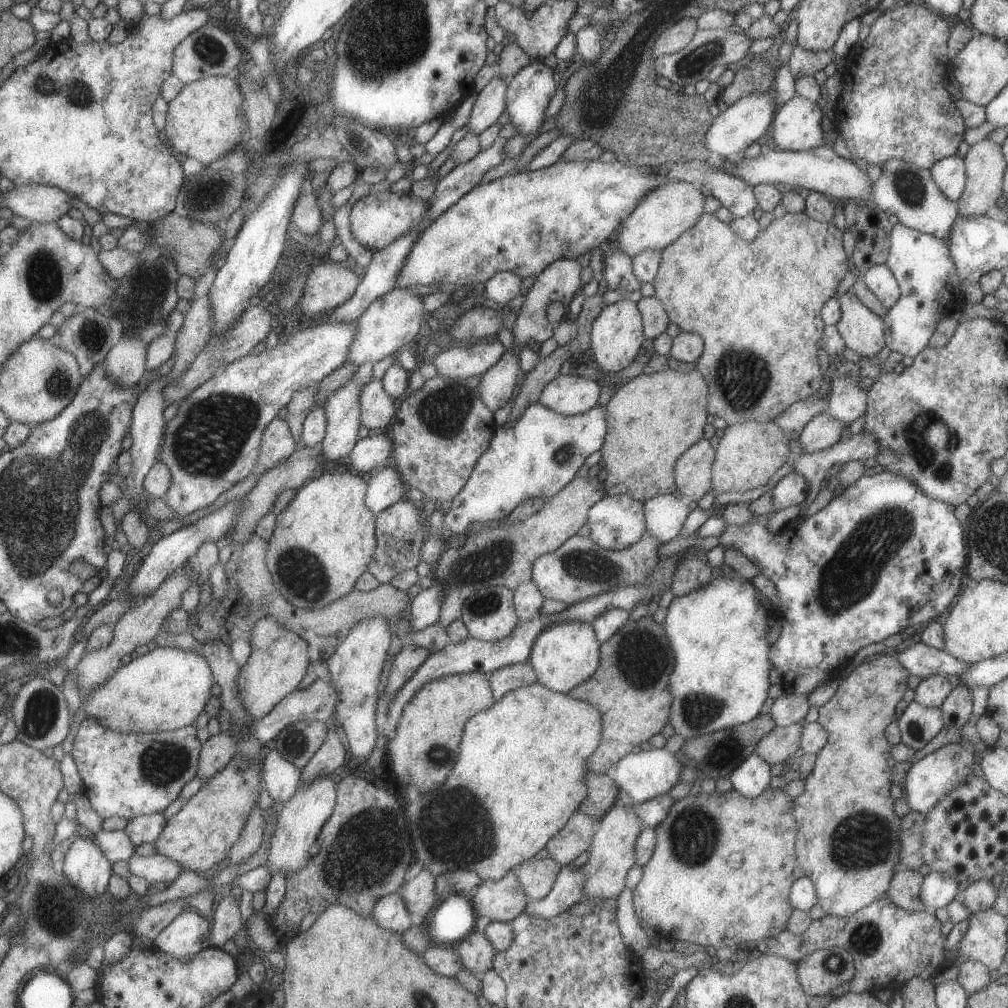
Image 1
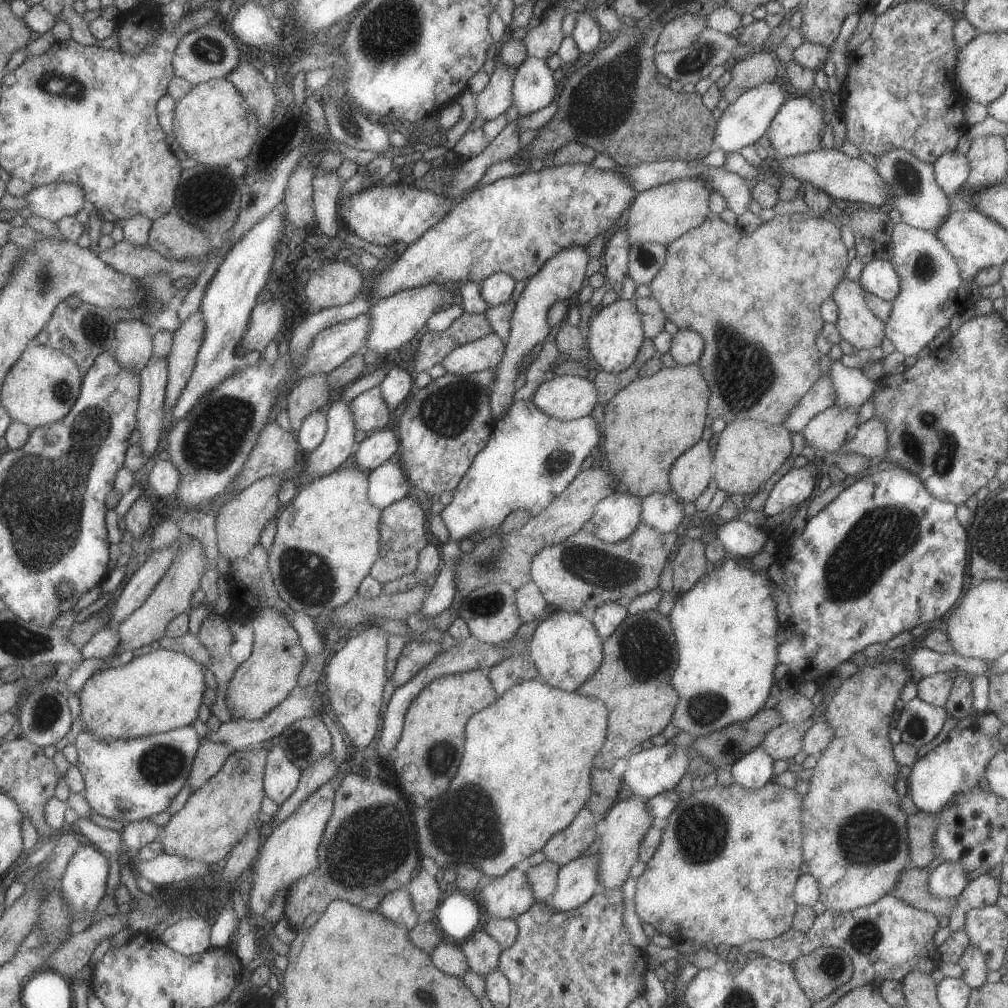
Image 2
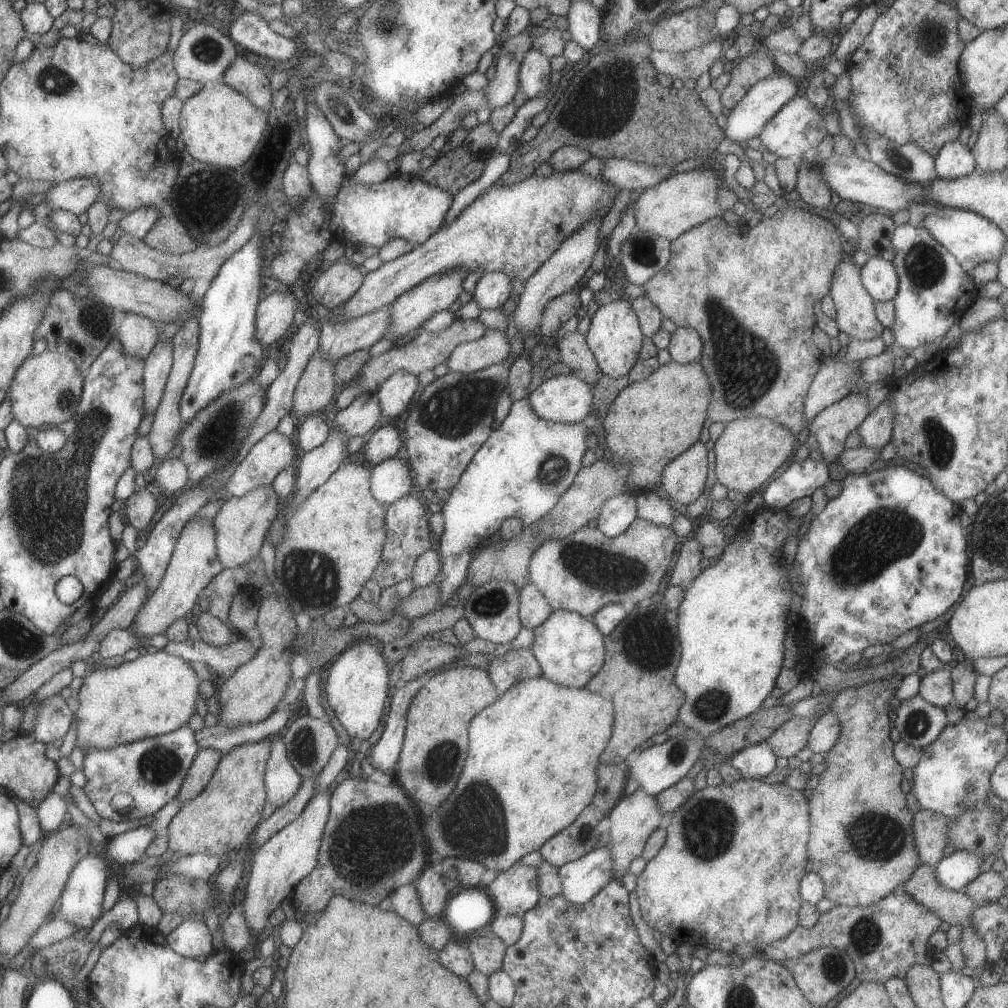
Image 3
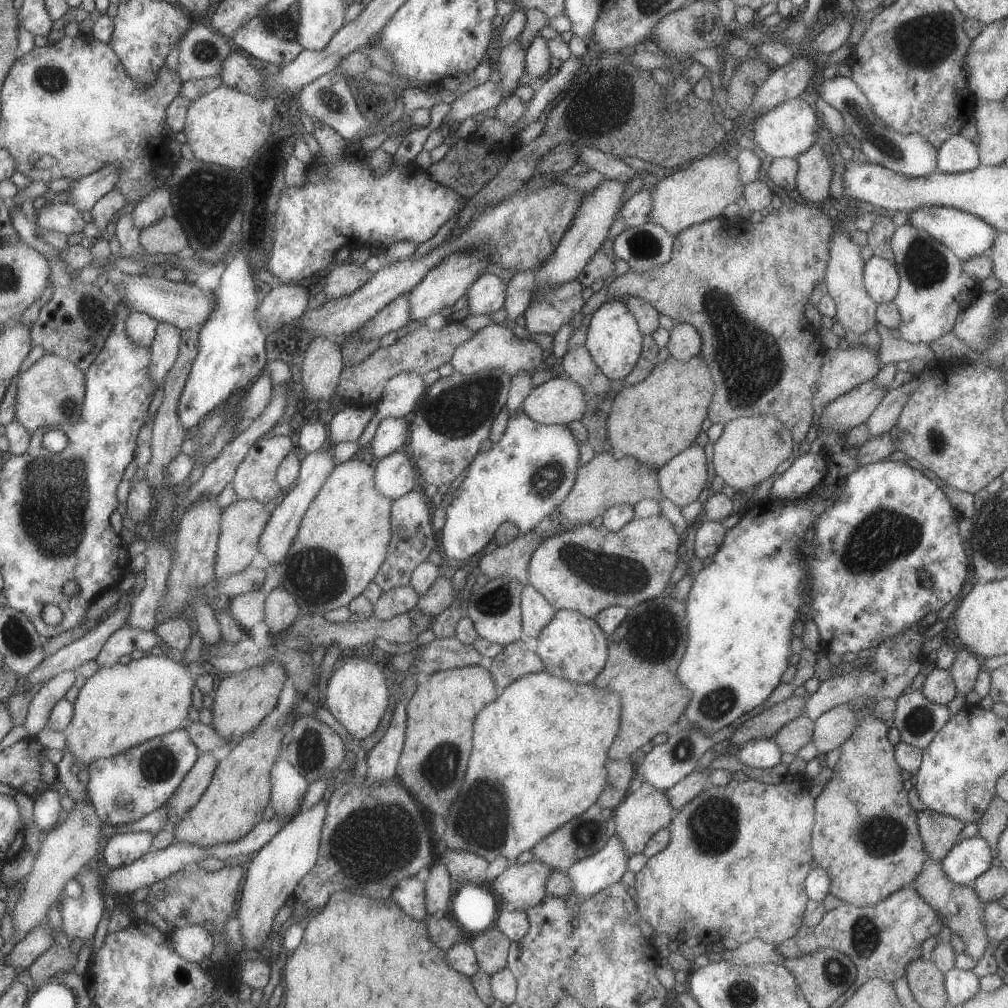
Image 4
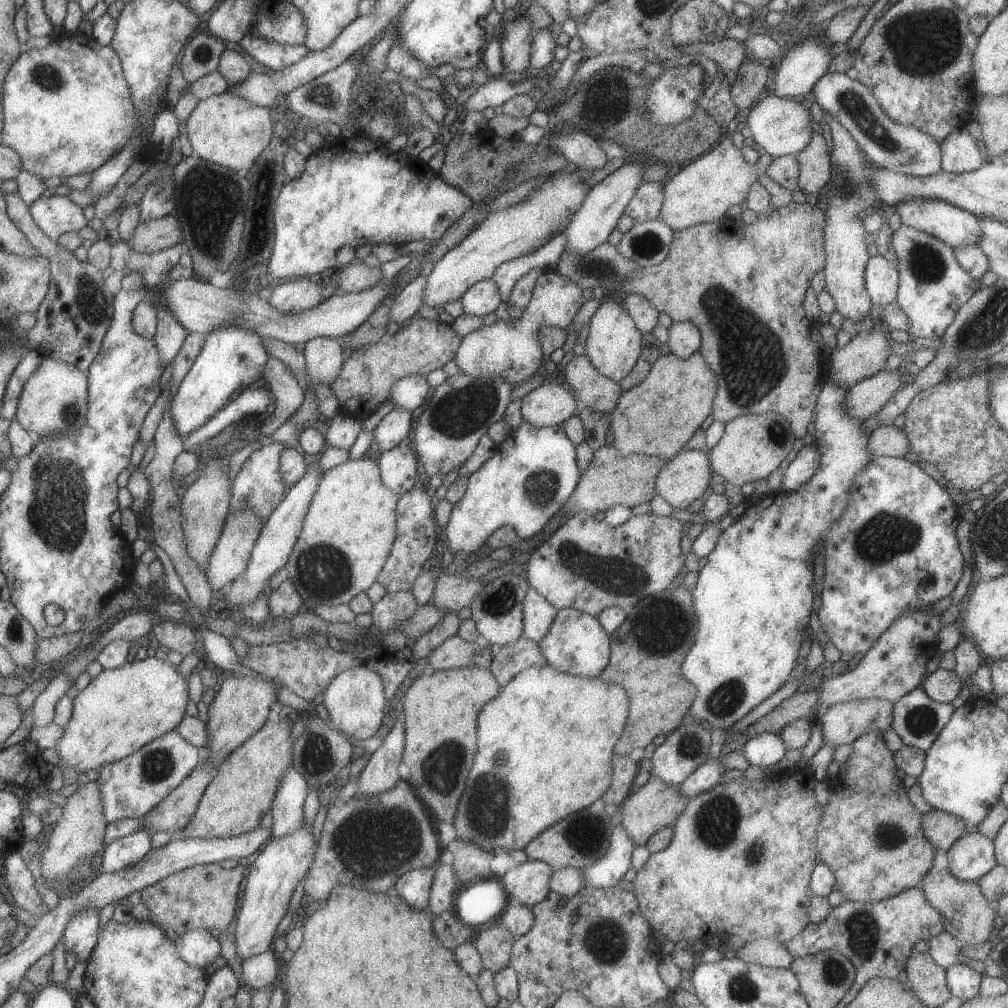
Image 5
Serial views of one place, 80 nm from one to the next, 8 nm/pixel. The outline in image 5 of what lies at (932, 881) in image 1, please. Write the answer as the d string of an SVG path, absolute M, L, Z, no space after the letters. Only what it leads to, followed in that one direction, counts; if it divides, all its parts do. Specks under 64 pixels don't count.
M966 833L947 850L949 874L961 882L973 882L998 864L992 841L981 834Z

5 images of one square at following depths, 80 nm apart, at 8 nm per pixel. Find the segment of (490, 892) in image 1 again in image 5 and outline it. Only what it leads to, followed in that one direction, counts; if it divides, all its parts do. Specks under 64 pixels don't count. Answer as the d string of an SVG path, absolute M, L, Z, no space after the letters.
M528 859L497 878L502 882L508 896L517 897L520 903L531 906L550 891L548 882L552 872L553 868L546 862Z

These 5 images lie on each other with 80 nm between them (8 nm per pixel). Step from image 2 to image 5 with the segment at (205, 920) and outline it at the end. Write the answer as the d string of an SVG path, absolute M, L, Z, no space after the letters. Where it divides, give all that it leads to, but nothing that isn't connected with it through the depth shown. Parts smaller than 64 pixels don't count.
M202 929L187 930L175 938L174 944L179 957L188 966L205 971L211 969L220 953L221 937Z

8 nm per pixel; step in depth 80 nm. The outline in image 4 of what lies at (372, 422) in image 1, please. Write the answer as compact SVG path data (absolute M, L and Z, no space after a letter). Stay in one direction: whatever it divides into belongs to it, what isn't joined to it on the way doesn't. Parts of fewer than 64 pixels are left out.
M345 405L343 410L325 418L328 425L329 441L331 445L353 442L361 436L363 430L376 412L376 406Z

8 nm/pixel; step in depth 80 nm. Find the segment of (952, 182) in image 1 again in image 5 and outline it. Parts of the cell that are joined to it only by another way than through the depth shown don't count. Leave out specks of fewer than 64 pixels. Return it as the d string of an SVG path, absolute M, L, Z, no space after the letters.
M966 123L953 130L941 141L941 171L961 174L977 170L985 162L982 147L967 129Z

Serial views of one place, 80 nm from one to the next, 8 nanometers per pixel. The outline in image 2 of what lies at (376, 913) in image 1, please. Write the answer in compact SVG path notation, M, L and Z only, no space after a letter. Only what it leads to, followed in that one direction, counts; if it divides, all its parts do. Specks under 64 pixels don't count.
M397 889L388 892L378 904L379 911L391 922L405 925L408 929L417 924L418 912L413 908L407 889Z

